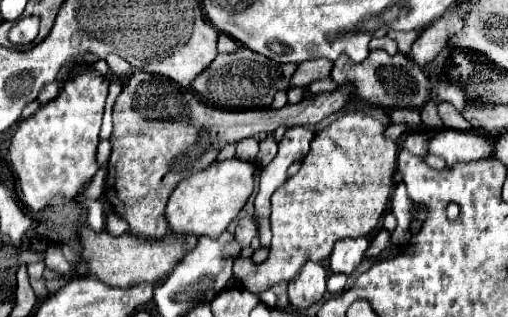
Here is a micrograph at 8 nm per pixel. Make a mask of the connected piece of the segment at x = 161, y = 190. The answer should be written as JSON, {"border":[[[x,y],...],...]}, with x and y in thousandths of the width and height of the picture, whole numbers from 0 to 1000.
{"border":[[[268,224],[256,237],[244,262],[244,281],[224,331],[224,413],[217,432],[220,451],[220,502],[213,508],[213,558],[205,590],[209,634],[224,653],[224,666],[244,685],[256,703],[256,735],[276,748],[319,748],[331,735],[327,710],[327,634],[343,590],[374,558],[386,539],[406,533],[433,470],[449,451],[469,451],[476,438],[500,432],[508,420],[535,420],[543,401],[579,401],[579,394],[618,394],[630,388],[638,369],[669,350],[677,325],[685,325],[693,306],[689,268],[673,268],[673,281],[650,287],[650,293],[626,293],[610,312],[598,312],[583,331],[559,331],[555,344],[484,344],[484,350],[449,350],[429,344],[417,331],[402,331],[386,312],[378,281],[366,281],[350,268],[346,256],[335,256],[331,243]]]}

